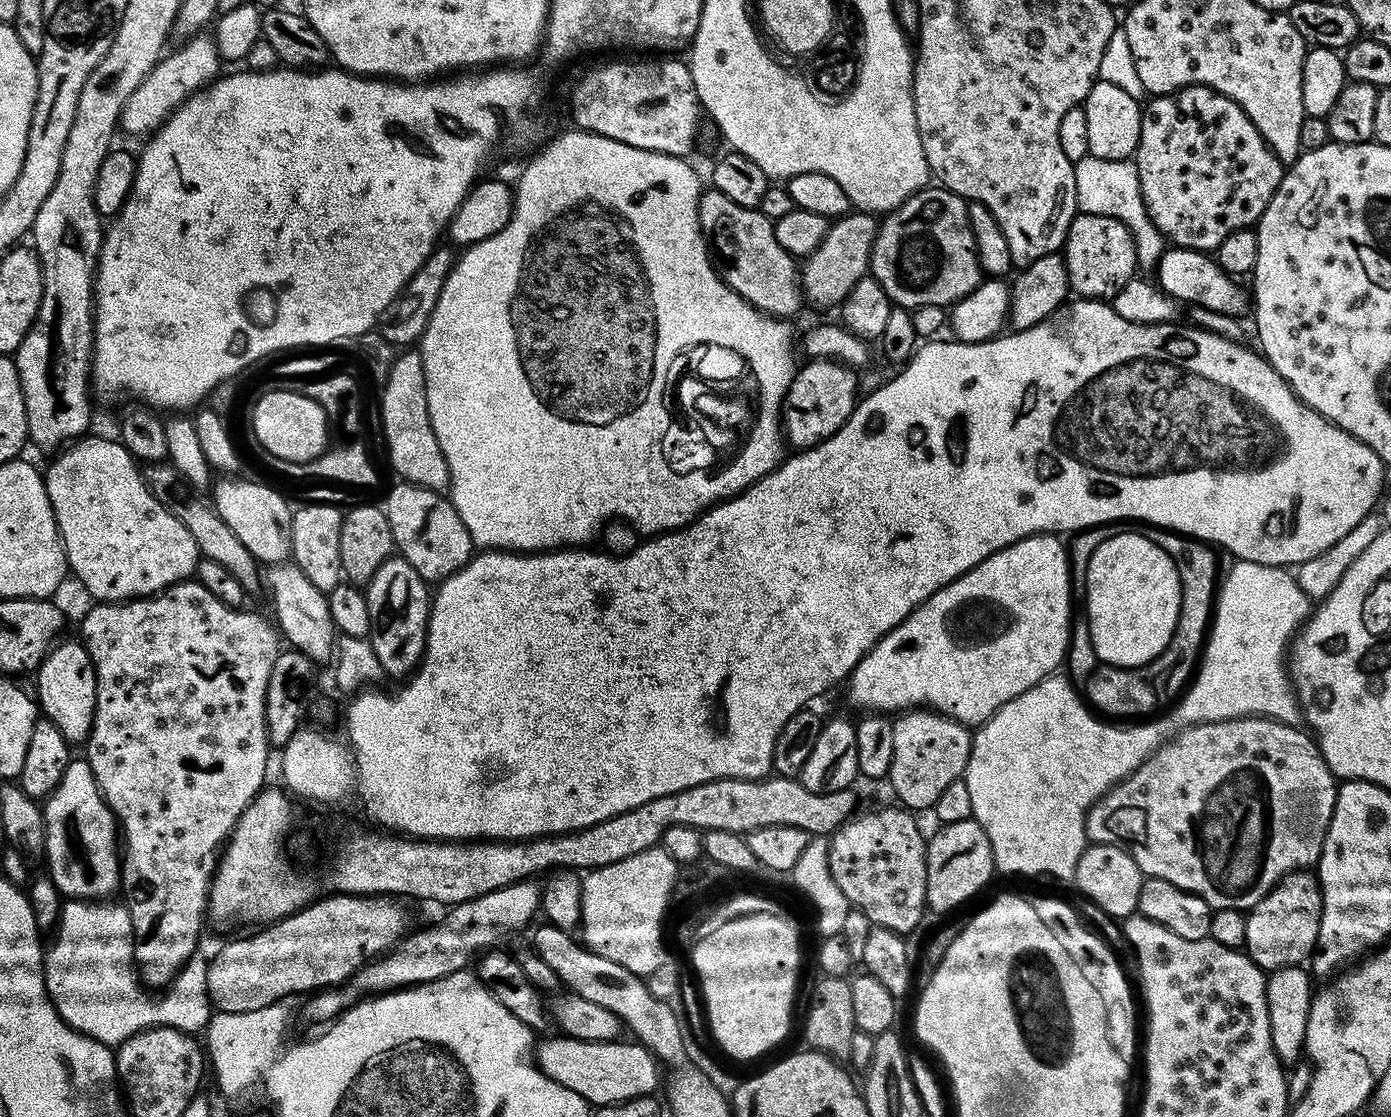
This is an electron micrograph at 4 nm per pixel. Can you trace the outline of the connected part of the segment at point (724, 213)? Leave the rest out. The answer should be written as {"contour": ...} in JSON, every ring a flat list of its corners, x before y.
{"contour":[[715,190,701,191,698,218,700,219,700,231,711,241,711,251,721,256,718,272,724,283,732,291,738,293,743,300,755,306,758,311,767,312,769,316,777,318,792,318,792,315,799,310,800,304,802,305,800,274,797,261,789,252,782,250,778,242,775,223,766,219,759,208,738,206,738,202,730,202,726,194]]}

